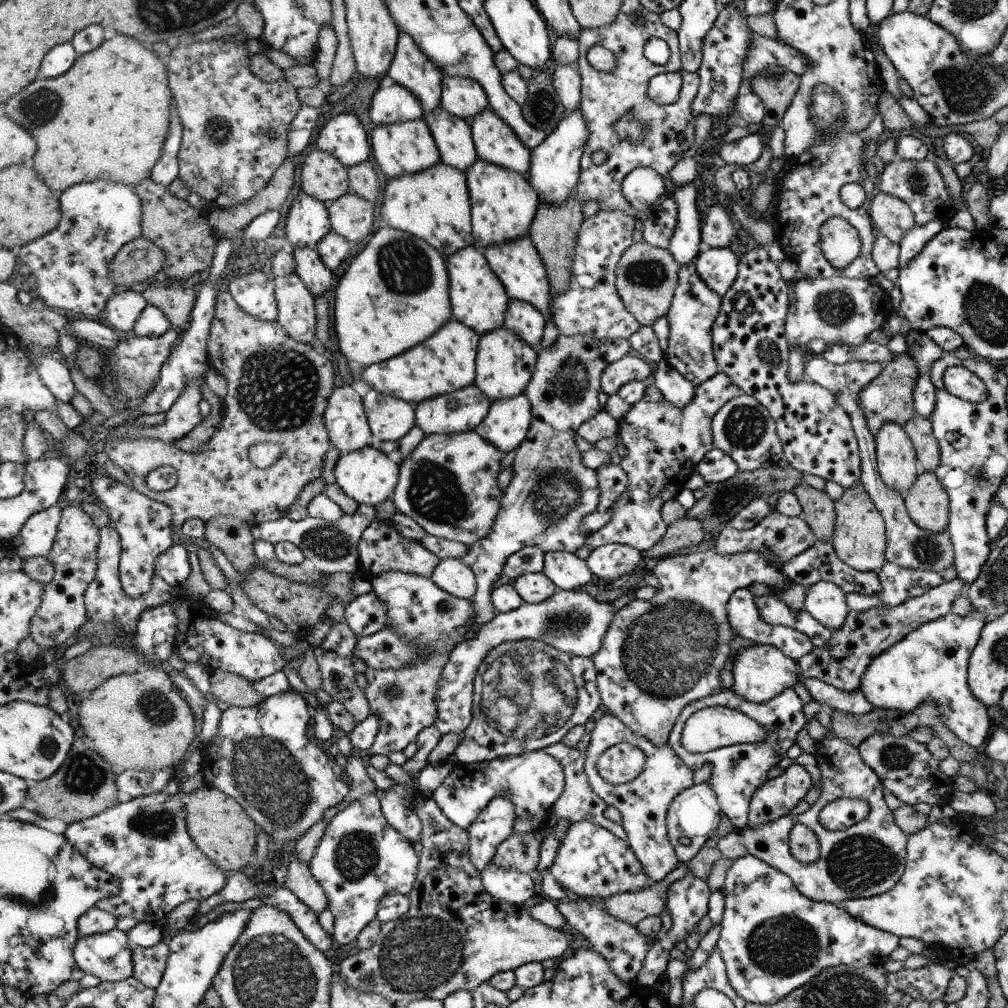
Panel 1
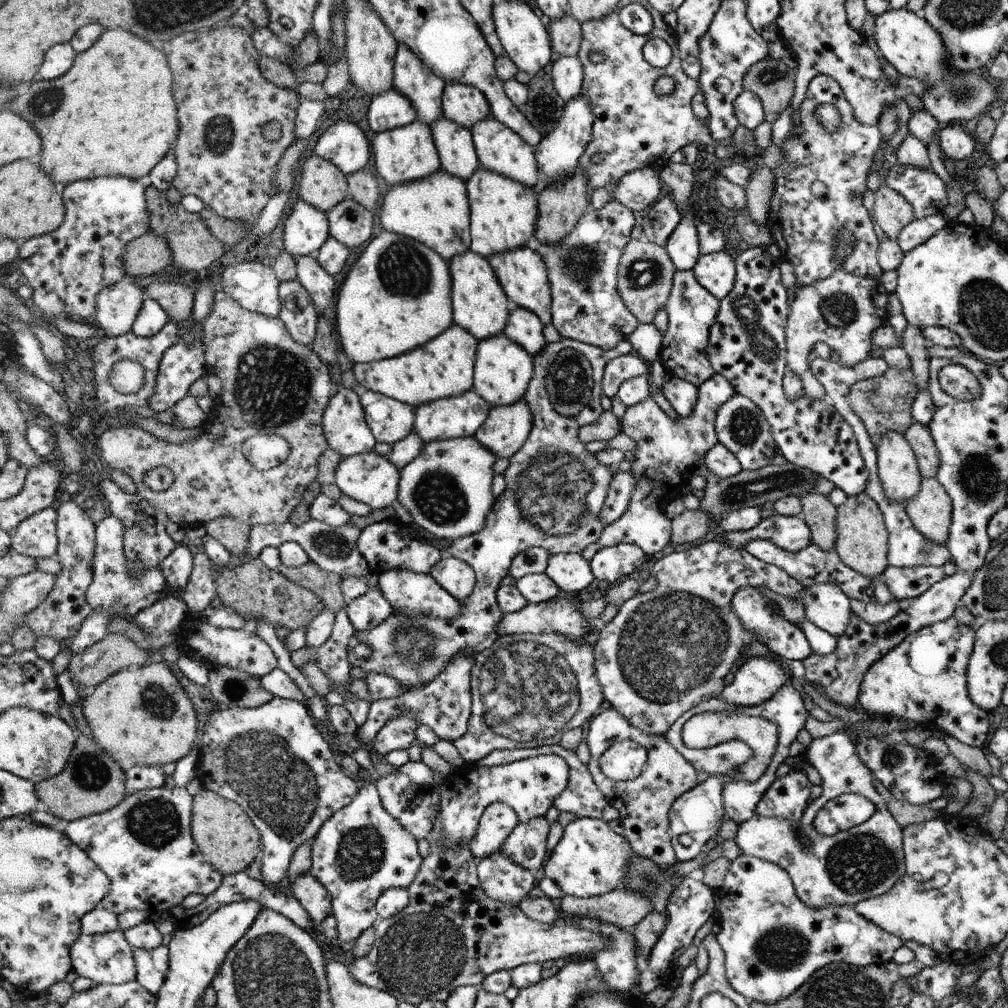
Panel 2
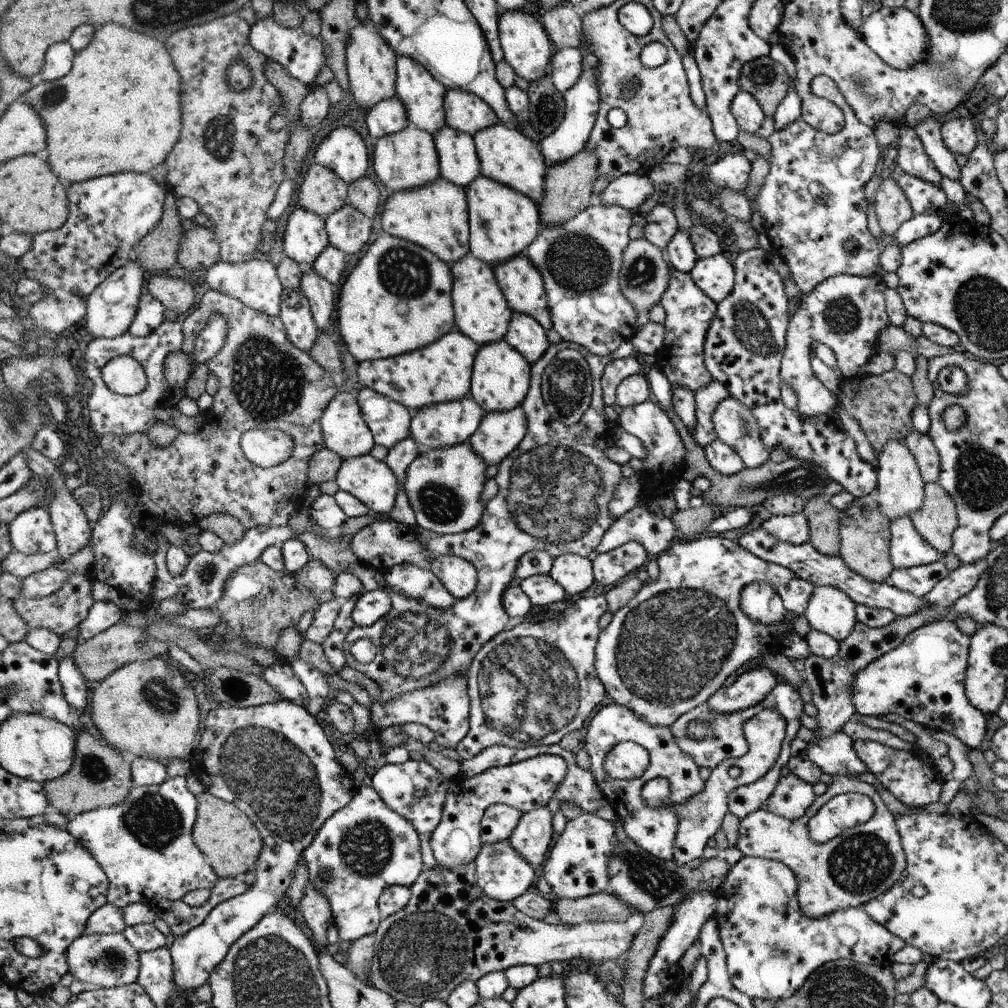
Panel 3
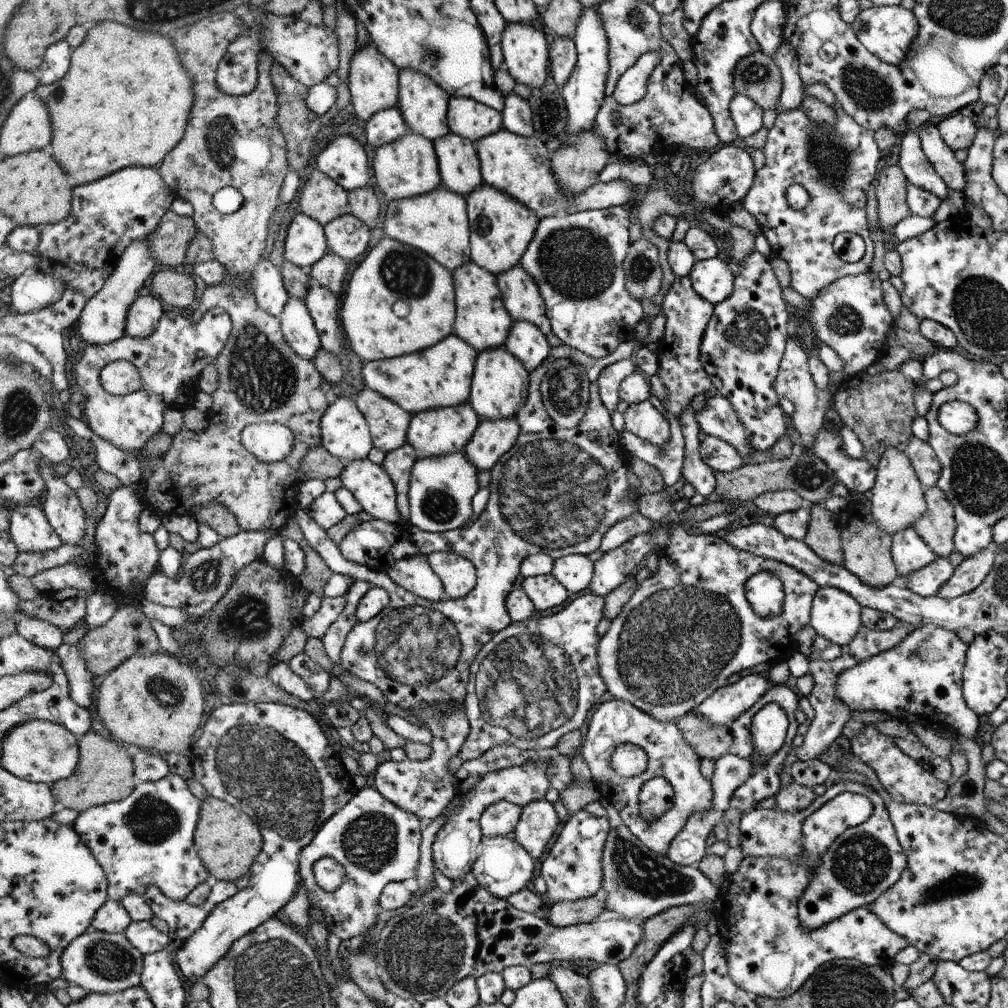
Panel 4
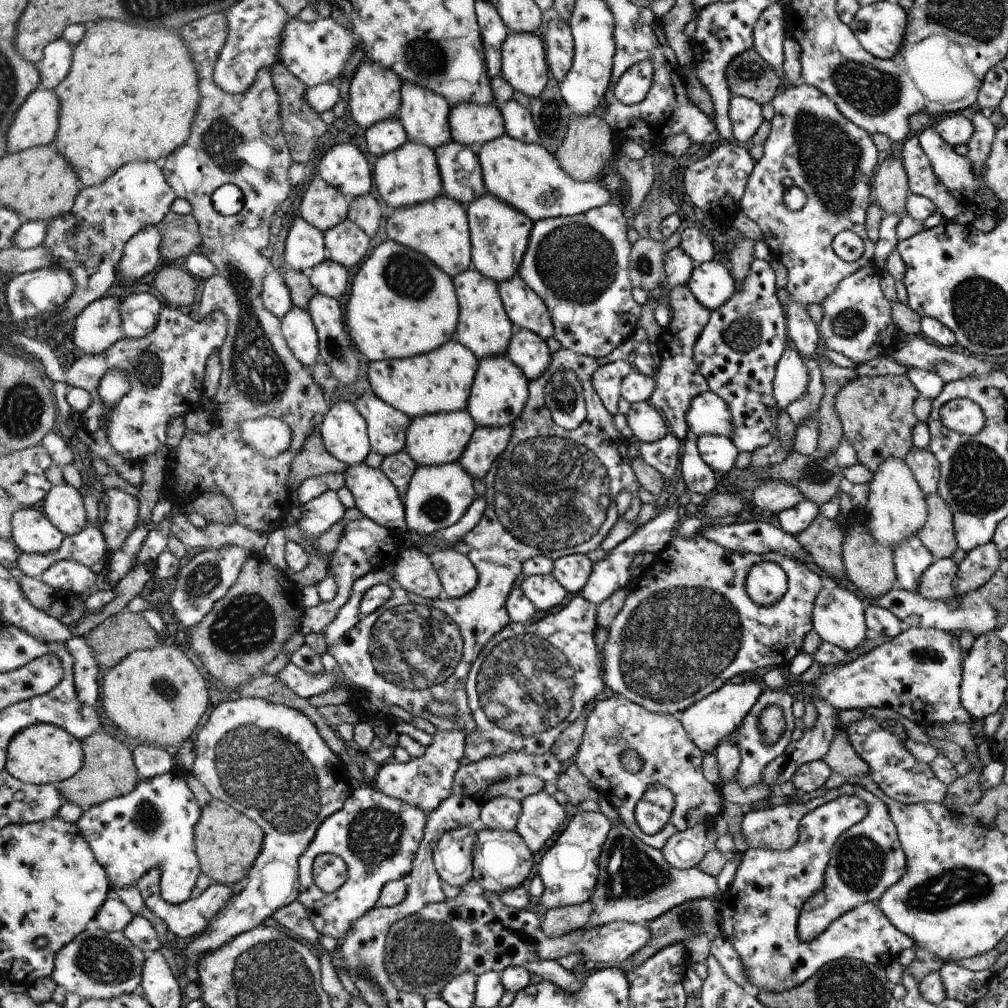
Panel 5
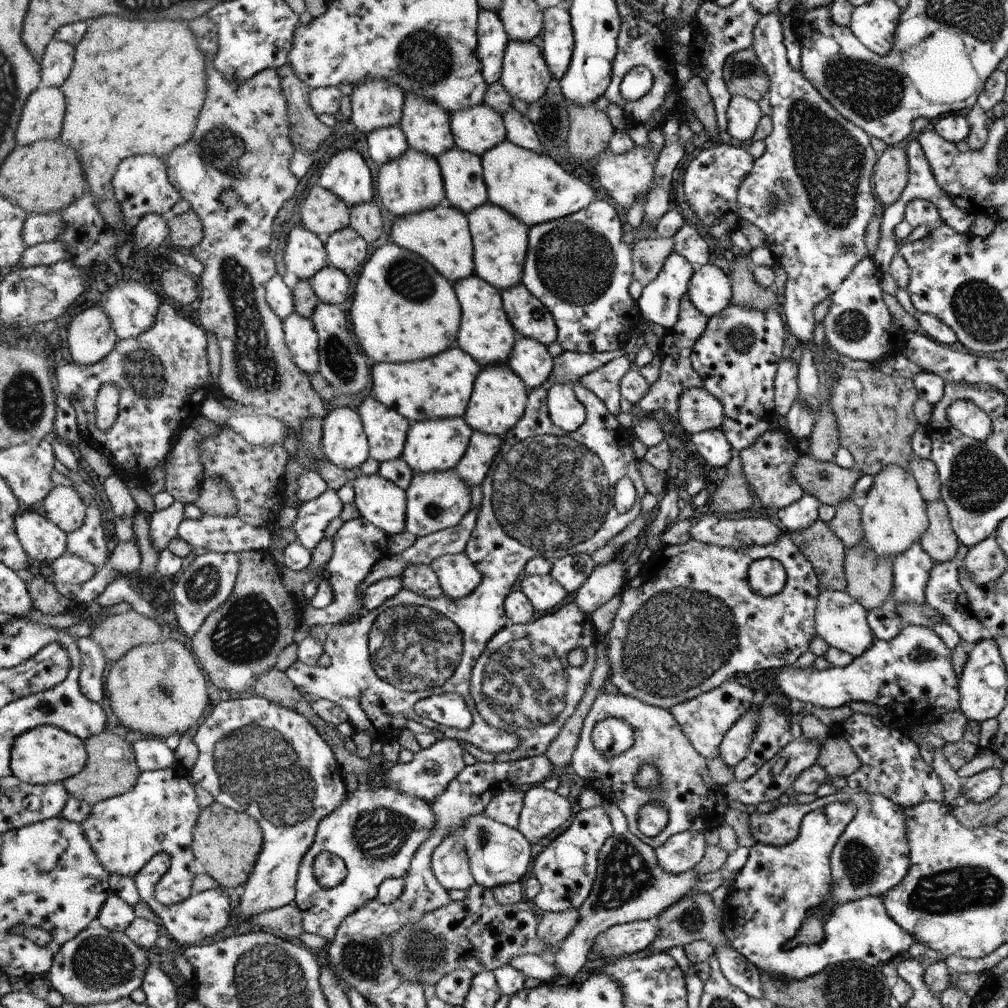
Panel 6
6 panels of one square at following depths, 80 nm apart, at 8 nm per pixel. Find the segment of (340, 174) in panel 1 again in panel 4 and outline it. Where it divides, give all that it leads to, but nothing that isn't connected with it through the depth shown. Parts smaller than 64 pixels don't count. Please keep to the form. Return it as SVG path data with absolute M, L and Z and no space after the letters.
M316 168L300 192L301 212L314 217L322 224L348 213L350 194L325 172Z

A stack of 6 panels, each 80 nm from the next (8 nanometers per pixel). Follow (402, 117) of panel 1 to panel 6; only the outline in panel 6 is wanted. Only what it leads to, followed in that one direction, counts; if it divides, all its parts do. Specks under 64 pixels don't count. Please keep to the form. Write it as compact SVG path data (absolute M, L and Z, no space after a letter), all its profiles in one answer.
M400 125L379 128L367 134L368 154L377 167L402 156L409 147Z

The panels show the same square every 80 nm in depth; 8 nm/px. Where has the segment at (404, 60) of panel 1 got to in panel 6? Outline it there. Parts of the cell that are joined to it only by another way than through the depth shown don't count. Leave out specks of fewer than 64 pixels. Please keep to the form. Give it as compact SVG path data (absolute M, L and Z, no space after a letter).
M417 92L405 94L400 127L410 148L436 159L455 146L449 112L438 101Z

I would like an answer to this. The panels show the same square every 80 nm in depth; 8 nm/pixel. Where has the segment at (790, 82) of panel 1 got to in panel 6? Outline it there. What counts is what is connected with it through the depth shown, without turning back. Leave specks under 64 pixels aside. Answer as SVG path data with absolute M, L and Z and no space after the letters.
M751 46L727 59L723 77L732 97L744 95L758 102L769 91L768 73Z

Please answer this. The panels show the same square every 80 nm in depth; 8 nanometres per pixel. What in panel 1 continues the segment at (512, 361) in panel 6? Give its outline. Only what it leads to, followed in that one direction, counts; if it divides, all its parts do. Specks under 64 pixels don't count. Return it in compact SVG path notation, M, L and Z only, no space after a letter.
M509 300L506 322L503 324L507 329L514 331L522 340L538 351L544 326L547 318L528 301Z

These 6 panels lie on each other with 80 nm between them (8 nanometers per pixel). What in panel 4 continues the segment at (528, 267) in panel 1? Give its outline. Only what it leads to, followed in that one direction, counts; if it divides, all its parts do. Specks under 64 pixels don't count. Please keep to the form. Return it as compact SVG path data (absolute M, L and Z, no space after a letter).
M518 264L496 275L507 311L514 321L532 321L545 336L552 332L547 305L539 284L527 269Z

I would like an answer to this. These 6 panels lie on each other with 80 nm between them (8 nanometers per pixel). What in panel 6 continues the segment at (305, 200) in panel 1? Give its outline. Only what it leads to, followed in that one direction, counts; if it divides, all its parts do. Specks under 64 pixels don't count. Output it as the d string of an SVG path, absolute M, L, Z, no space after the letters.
M295 223L285 234L284 264L299 280L308 281L327 264L325 243L315 232Z

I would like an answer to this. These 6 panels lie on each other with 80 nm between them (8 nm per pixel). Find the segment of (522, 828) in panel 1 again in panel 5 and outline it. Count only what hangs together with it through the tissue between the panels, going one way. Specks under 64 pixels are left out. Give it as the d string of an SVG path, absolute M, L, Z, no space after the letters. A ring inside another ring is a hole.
M518 775L493 782L485 794L488 801L496 797L510 797L522 802L527 796L543 790L545 782L534 775ZM476 825L445 832L434 850L435 868L444 882L461 887L473 878L473 846Z

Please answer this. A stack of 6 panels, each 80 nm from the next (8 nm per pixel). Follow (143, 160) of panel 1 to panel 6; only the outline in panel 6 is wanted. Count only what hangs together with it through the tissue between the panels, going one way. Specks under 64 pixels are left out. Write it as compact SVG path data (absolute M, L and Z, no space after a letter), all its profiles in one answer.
M104 16L92 24L92 30L88 31L86 38L77 46L76 64L70 78L63 84L67 96L67 115L64 132L61 139L79 152L83 161L83 167L89 180L90 190L99 196L99 207L107 221L115 229L126 229L123 226L123 216L119 204L113 198L112 179L120 164L136 155L150 155L159 157L170 154L176 147L186 144L195 132L198 116L203 110L203 104L207 98L207 73L204 70L204 56L199 50L192 30L188 30L186 24L182 22L172 22L172 20L156 20L156 22L140 22L140 20L124 20L118 16Z

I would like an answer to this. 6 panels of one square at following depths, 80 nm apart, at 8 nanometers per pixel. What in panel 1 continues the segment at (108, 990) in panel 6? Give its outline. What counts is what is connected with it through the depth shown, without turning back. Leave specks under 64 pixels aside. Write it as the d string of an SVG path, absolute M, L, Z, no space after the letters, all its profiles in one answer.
M117 927L107 933L81 937L75 948L75 957L79 968L86 974L96 975L103 982L118 982L134 976L133 952L134 947L130 942L130 937Z

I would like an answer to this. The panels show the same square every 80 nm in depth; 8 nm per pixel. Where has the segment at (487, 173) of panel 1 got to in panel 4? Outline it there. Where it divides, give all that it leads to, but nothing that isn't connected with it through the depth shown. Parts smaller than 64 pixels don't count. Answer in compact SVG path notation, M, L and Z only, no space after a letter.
M484 182L467 194L466 199L471 227L471 260L494 276L520 264L541 222L536 212L512 195Z

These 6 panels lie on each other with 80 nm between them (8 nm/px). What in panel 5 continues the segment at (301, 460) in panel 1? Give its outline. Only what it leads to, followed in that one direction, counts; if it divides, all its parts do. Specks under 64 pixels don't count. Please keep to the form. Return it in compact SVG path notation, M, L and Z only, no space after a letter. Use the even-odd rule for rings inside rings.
M209 14L178 30L190 49L195 68L198 69L200 104L191 135L182 147L176 148L167 156L163 172L176 196L190 203L191 213L199 221L202 246L206 248L204 256L217 268L216 274L204 281L200 306L195 316L208 318L214 312L222 311L227 318L228 332L219 352L222 372L218 390L211 400L214 405L211 411L213 427L205 434L186 431L178 446L170 447L166 466L162 468L166 470L166 474L162 475L161 496L170 500L173 506L187 507L204 493L220 493L232 503L236 522L248 530L269 534L283 527L292 508L296 506L290 488L291 464L294 463L295 456L303 450L307 438L322 424L329 411L322 396L322 387L314 377L314 369L301 362L291 351L283 335L282 320L264 306L262 299L263 280L266 276L266 258L262 256L262 248L266 248L270 242L268 238L272 214L290 194L290 168L293 158L282 133L279 91L275 87L274 74L270 67L260 70L258 78L244 94L233 95L224 92L215 83L215 67L227 43L228 23L225 14ZM226 183L238 186L245 196L244 206L235 215L224 216L216 212L211 199L212 193ZM262 417L282 419L293 432L290 448L274 458L262 456L250 448L242 437L243 422L246 419Z

